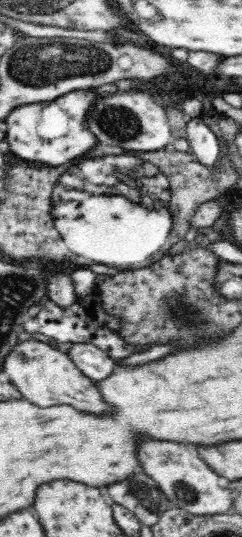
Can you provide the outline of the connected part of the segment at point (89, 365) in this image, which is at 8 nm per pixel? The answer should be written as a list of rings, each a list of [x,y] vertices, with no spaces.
[[[77,343],[69,349],[68,357],[93,382],[105,381],[117,369],[117,363],[93,344]]]

